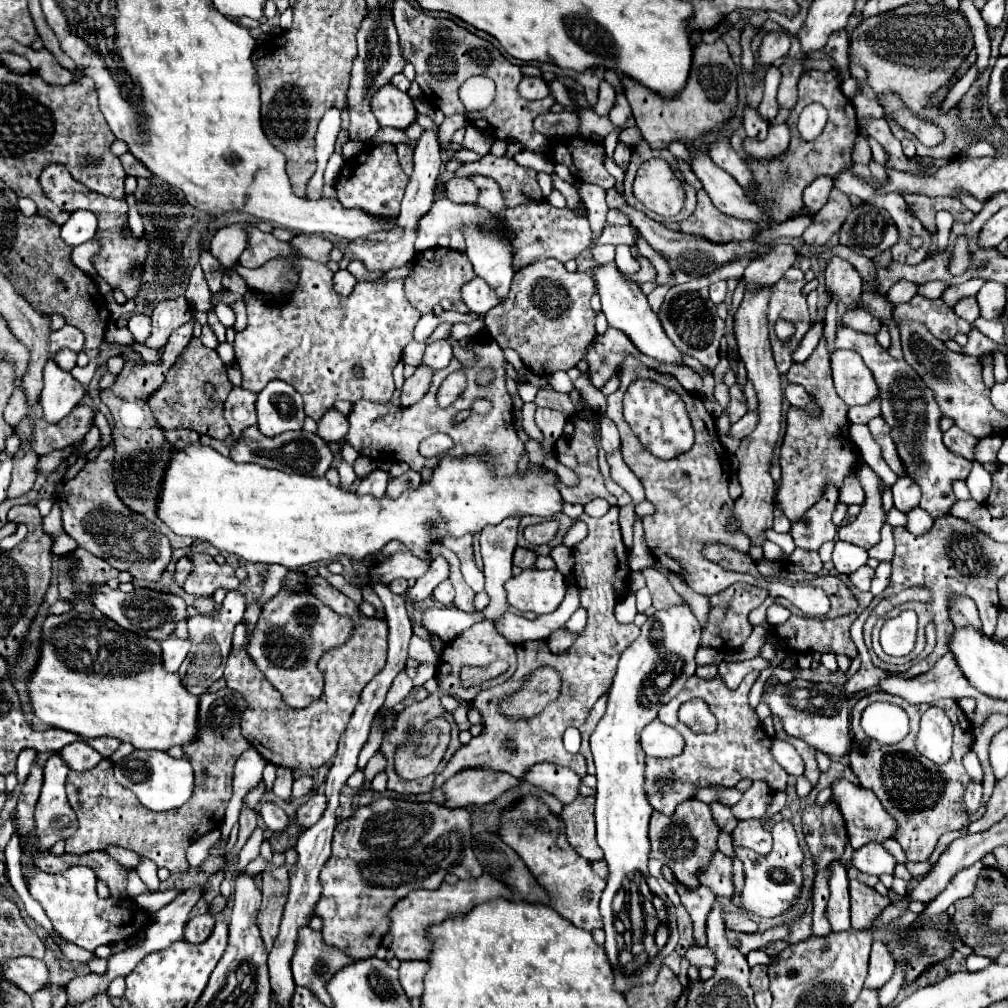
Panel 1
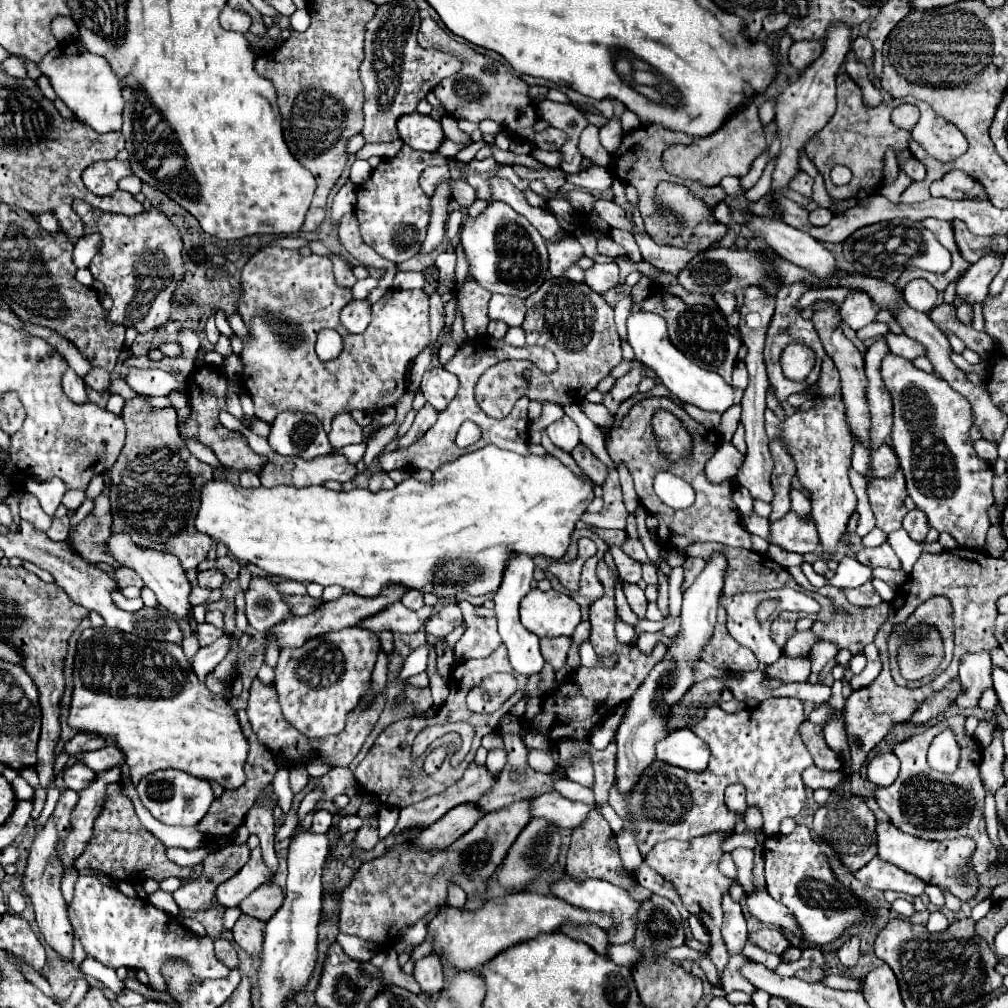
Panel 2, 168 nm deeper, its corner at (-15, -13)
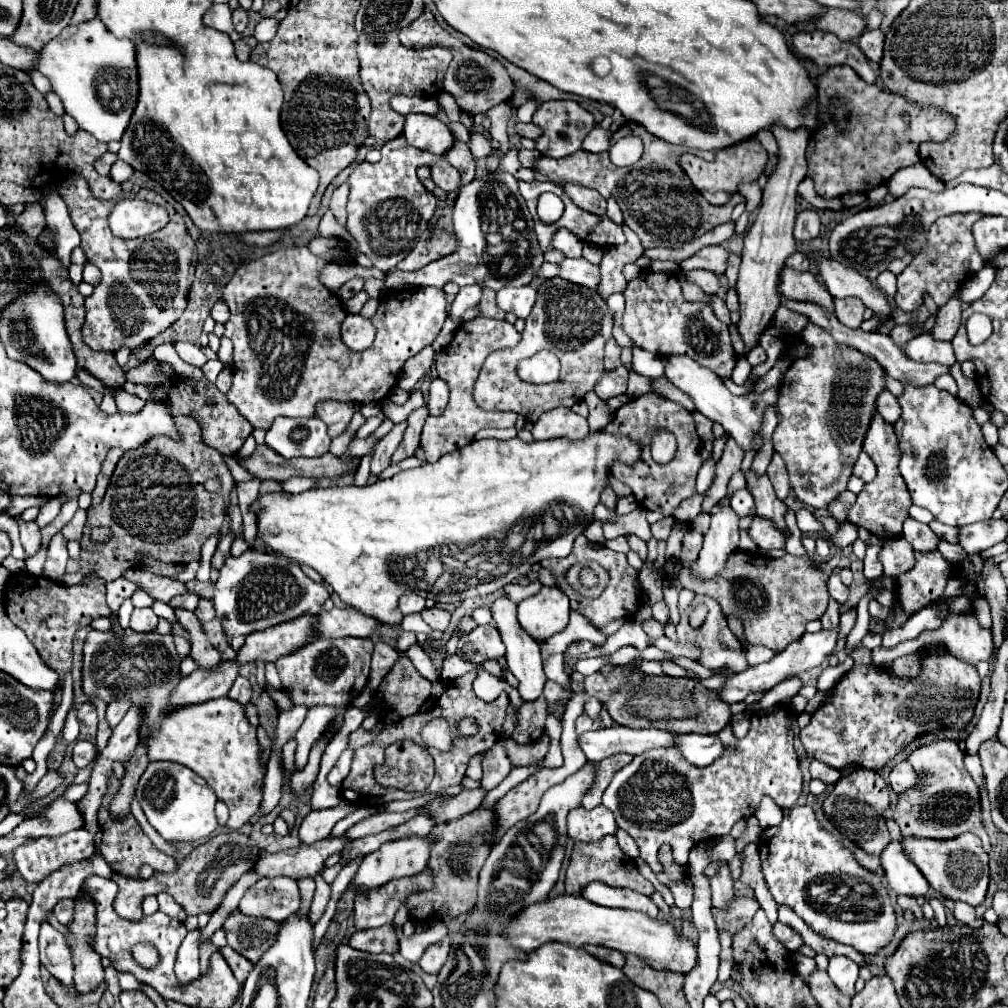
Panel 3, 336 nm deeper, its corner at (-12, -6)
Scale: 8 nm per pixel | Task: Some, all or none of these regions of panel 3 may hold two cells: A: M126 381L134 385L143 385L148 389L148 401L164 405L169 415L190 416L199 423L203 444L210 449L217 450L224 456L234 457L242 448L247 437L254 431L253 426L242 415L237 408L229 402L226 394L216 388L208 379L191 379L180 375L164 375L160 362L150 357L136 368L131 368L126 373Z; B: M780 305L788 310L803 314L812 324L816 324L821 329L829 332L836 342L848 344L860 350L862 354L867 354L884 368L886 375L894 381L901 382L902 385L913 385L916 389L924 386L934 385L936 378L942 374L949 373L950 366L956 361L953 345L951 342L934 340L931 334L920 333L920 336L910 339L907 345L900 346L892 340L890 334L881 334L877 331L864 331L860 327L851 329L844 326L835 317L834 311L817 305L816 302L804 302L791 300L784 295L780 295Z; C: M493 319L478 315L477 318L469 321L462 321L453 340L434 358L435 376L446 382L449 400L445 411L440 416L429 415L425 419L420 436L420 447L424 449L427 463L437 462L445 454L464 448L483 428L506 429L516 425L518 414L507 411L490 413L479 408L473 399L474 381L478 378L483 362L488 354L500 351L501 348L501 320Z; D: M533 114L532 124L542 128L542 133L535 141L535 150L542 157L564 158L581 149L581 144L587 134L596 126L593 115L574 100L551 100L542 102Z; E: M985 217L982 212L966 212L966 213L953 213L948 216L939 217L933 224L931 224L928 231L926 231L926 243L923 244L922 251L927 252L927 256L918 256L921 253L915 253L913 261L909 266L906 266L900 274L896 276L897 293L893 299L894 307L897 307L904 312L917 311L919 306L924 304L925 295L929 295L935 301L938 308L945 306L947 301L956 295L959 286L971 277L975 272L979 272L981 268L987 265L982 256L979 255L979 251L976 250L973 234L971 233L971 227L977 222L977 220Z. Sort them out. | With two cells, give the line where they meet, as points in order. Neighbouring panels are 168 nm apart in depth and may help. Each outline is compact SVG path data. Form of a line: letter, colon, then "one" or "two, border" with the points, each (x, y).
A: one
B: two, border (903, 346), (903, 351), (916, 361), (935, 362), (949, 367)
C: one
D: one
E: one

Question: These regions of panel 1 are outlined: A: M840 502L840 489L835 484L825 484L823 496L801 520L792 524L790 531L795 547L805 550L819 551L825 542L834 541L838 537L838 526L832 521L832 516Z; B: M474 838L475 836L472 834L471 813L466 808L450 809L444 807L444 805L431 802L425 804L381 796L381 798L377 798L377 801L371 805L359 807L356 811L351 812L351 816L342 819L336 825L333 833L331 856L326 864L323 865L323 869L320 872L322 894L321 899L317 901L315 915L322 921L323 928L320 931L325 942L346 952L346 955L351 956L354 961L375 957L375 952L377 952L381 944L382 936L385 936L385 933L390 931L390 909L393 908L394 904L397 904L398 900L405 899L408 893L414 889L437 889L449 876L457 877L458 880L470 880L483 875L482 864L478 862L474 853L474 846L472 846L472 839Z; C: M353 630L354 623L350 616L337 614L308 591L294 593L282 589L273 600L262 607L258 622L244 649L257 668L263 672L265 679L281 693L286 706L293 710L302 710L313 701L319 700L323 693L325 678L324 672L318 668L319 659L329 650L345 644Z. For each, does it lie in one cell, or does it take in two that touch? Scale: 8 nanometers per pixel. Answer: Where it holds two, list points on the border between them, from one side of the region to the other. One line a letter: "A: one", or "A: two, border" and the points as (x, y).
A: one
B: one
C: one

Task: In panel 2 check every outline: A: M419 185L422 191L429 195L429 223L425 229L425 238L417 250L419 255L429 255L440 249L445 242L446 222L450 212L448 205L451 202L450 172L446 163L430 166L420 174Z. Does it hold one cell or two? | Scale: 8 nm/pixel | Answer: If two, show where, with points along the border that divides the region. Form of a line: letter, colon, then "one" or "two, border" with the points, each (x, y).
A: two, border (449, 179), (445, 177), (439, 181), (432, 189), (430, 196)

